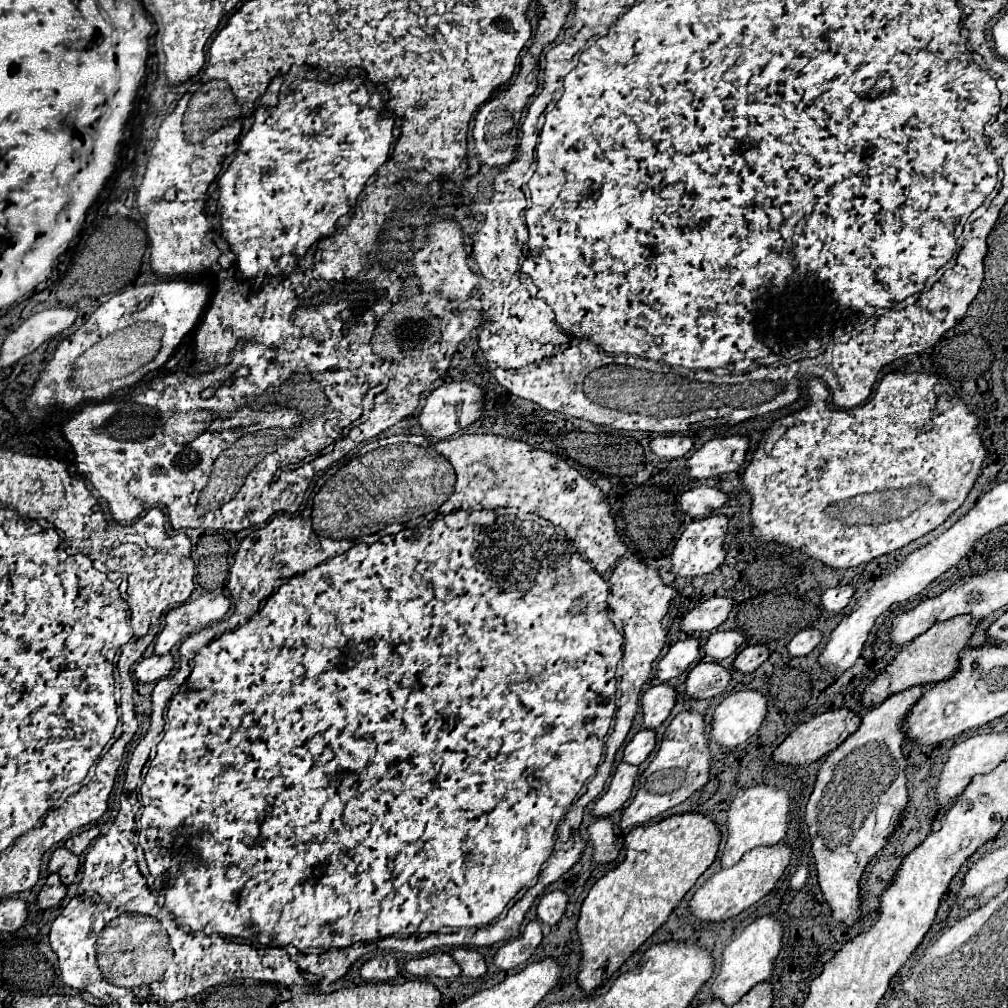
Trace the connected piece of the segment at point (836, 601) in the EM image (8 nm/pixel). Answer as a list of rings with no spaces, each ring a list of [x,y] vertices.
[[[852,586],[828,588],[828,590],[822,594],[822,608],[836,614],[836,612],[840,612],[842,608],[848,606],[852,594],[854,594],[854,588],[852,588]]]

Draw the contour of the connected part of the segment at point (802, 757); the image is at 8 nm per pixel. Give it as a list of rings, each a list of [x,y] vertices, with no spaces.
[[[846,708],[814,716],[812,720],[800,724],[780,746],[774,748],[772,762],[780,764],[780,766],[794,766],[794,768],[802,766],[802,764],[812,764],[818,758],[822,758],[824,754],[832,752],[846,736],[850,736],[858,728],[858,724],[860,724],[860,716],[846,710]]]

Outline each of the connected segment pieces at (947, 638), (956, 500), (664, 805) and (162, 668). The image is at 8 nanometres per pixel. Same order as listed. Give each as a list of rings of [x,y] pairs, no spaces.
[[[956,616],[956,618],[944,620],[944,622],[936,622],[930,630],[926,630],[918,638],[914,638],[908,646],[904,646],[896,654],[896,658],[886,666],[886,670],[882,674],[878,674],[864,688],[862,698],[860,698],[862,708],[874,708],[874,706],[882,704],[888,696],[902,692],[906,688],[912,688],[912,686],[928,688],[936,682],[948,680],[948,676],[952,676],[952,672],[956,672],[958,654],[960,654],[960,650],[964,650],[974,628],[976,628],[976,622],[972,620],[972,616]]]
[[[888,372],[882,382],[878,384],[878,390],[872,400],[868,400],[864,406],[856,406],[850,410],[836,410],[828,408],[828,390],[822,388],[820,378],[808,378],[808,400],[806,406],[796,410],[794,414],[782,416],[780,420],[774,420],[768,432],[762,432],[762,440],[758,442],[758,448],[752,454],[750,474],[742,474],[740,482],[744,484],[746,492],[752,496],[750,506],[750,520],[752,520],[752,538],[758,542],[778,542],[782,546],[790,546],[794,550],[802,550],[812,560],[818,560],[820,564],[828,568],[854,568],[860,564],[866,564],[882,554],[900,550],[902,546],[910,544],[912,540],[928,534],[930,530],[938,528],[950,514],[954,514],[966,496],[970,494],[976,478],[980,476],[982,462],[986,458],[986,448],[982,444],[982,436],[978,432],[978,416],[974,416],[972,406],[966,404],[958,394],[952,394],[952,386],[948,382],[942,382],[940,376],[930,372]]]
[[[680,712],[666,728],[656,756],[652,758],[648,768],[640,774],[638,782],[644,784],[638,786],[630,806],[622,810],[618,828],[626,830],[646,824],[650,818],[684,802],[692,792],[696,792],[708,782],[708,770],[710,770],[710,750],[704,732],[704,718],[698,712]]]
[[[170,654],[150,656],[150,658],[140,660],[140,664],[136,666],[136,678],[142,684],[148,684],[148,682],[156,682],[160,678],[166,678],[172,670],[174,670],[174,662],[172,662]]]

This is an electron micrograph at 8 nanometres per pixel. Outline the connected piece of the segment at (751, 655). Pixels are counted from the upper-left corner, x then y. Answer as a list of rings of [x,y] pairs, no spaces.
[[[746,646],[738,656],[736,660],[732,662],[734,670],[738,672],[754,672],[766,658],[768,658],[768,648],[766,646]]]

